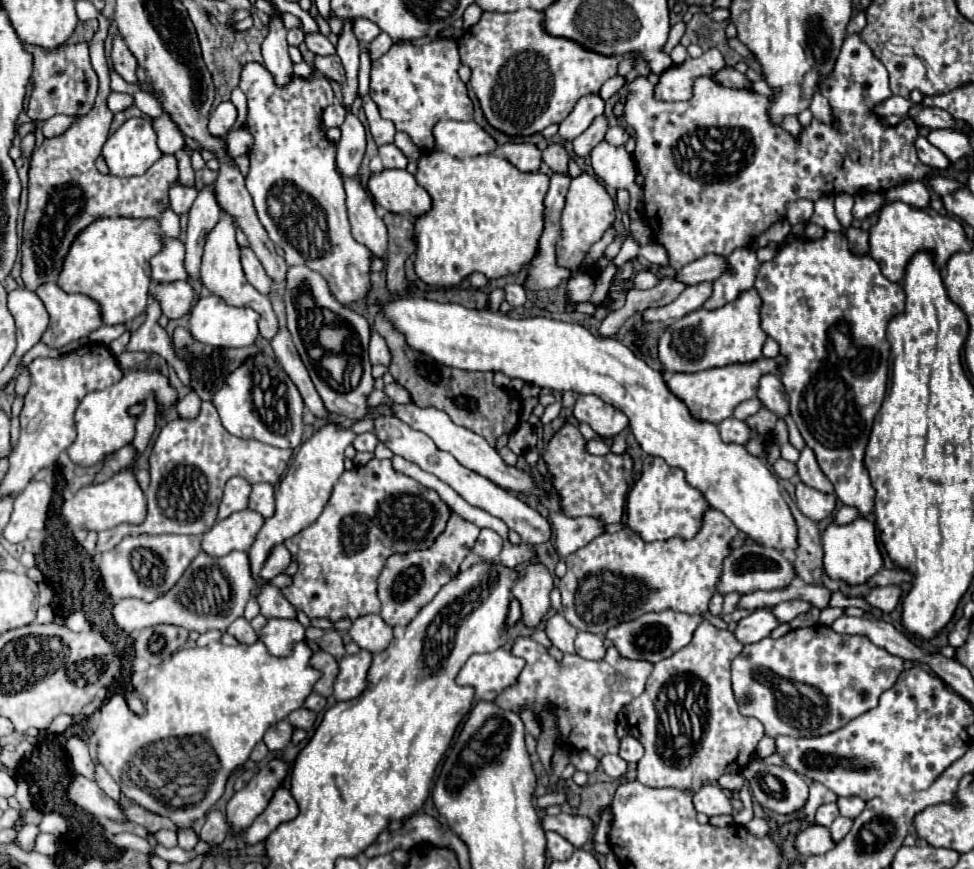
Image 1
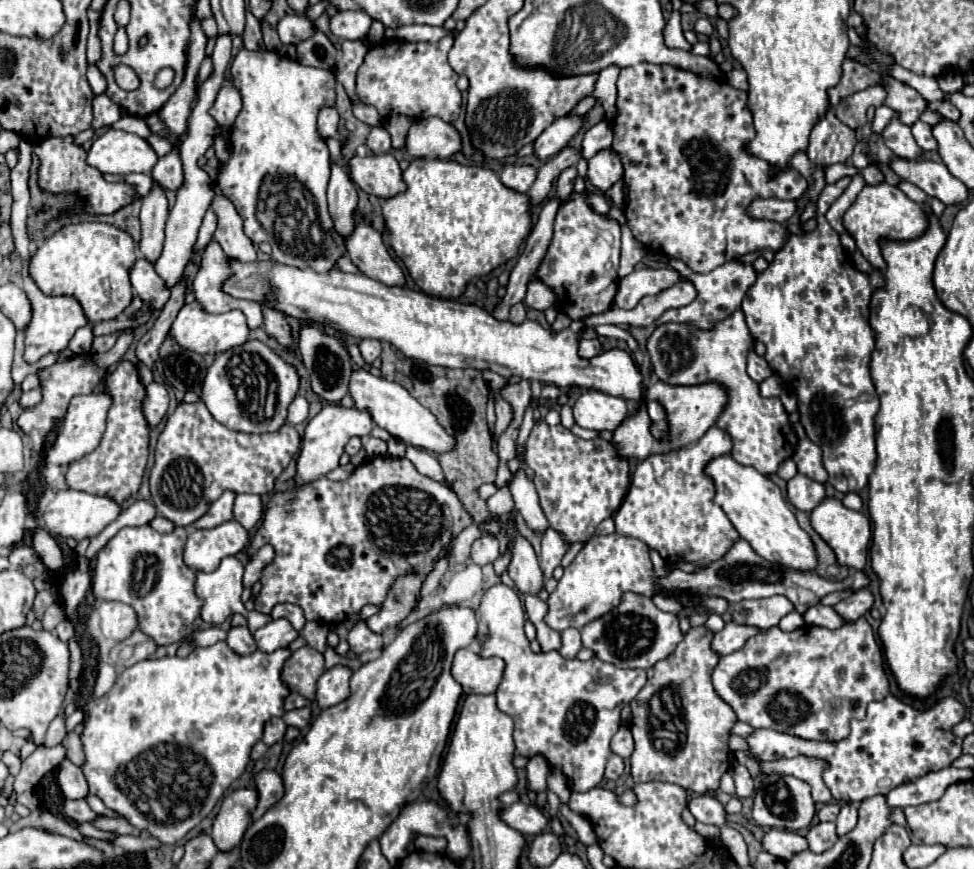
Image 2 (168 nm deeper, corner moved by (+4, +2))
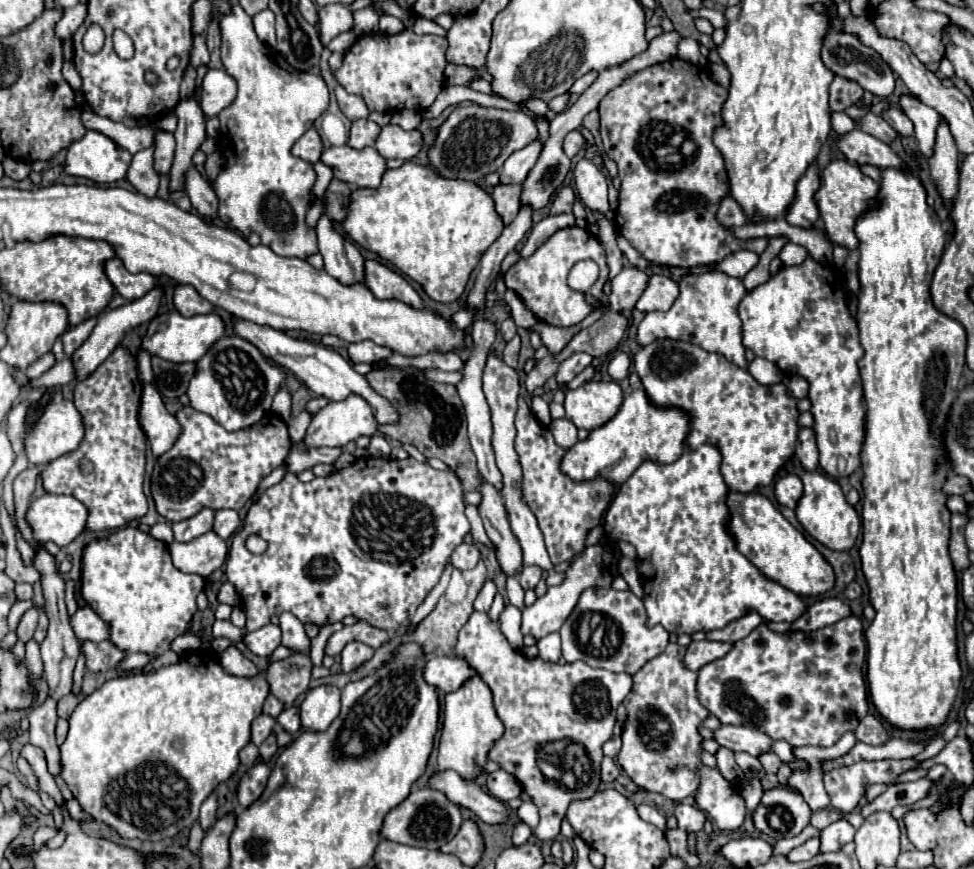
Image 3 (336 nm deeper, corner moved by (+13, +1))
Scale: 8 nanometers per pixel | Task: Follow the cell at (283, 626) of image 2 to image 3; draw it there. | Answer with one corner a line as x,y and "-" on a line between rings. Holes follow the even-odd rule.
265,625
257,631
251,631
251,633
245,633
245,645
247,649
257,655
257,657
269,657
279,645
281,645
281,629
279,625

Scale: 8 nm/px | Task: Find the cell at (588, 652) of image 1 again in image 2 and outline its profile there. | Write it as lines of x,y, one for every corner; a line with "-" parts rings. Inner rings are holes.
566,628
560,632
562,638
562,646
558,648
558,652
564,658
576,658
578,650
582,648
582,640
580,640
580,632
576,628

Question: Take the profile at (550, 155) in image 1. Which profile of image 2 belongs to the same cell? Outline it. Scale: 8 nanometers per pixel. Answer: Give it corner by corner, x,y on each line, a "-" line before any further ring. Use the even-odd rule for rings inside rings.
570,166
570,168
566,168
566,170
560,174
560,178
558,178
558,182
556,182
556,196
558,196
560,204
570,198
572,190
574,190
574,180
576,180
576,176
578,176
578,174
576,174
576,166

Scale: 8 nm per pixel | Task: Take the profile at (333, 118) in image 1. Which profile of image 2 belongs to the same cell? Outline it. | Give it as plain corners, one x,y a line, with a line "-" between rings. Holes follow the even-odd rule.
322,108
322,112
318,114
318,136
322,140
334,138
336,128
338,128
338,112
336,112
336,108

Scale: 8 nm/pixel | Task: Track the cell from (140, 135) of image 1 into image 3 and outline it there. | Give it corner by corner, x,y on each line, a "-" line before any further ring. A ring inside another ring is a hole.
87,131
81,141
67,149
65,171
95,183
115,183
127,175
131,153
99,131

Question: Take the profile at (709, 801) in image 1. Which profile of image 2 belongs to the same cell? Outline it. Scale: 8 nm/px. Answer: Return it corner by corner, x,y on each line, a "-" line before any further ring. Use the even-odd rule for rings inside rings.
702,794
702,796
694,796
690,802
688,802
688,808
692,812
692,816
698,820
698,822
704,822
704,824
714,824
718,828
722,828
722,832
730,834
726,828
726,814
724,814
724,808
722,804
710,796
710,794

